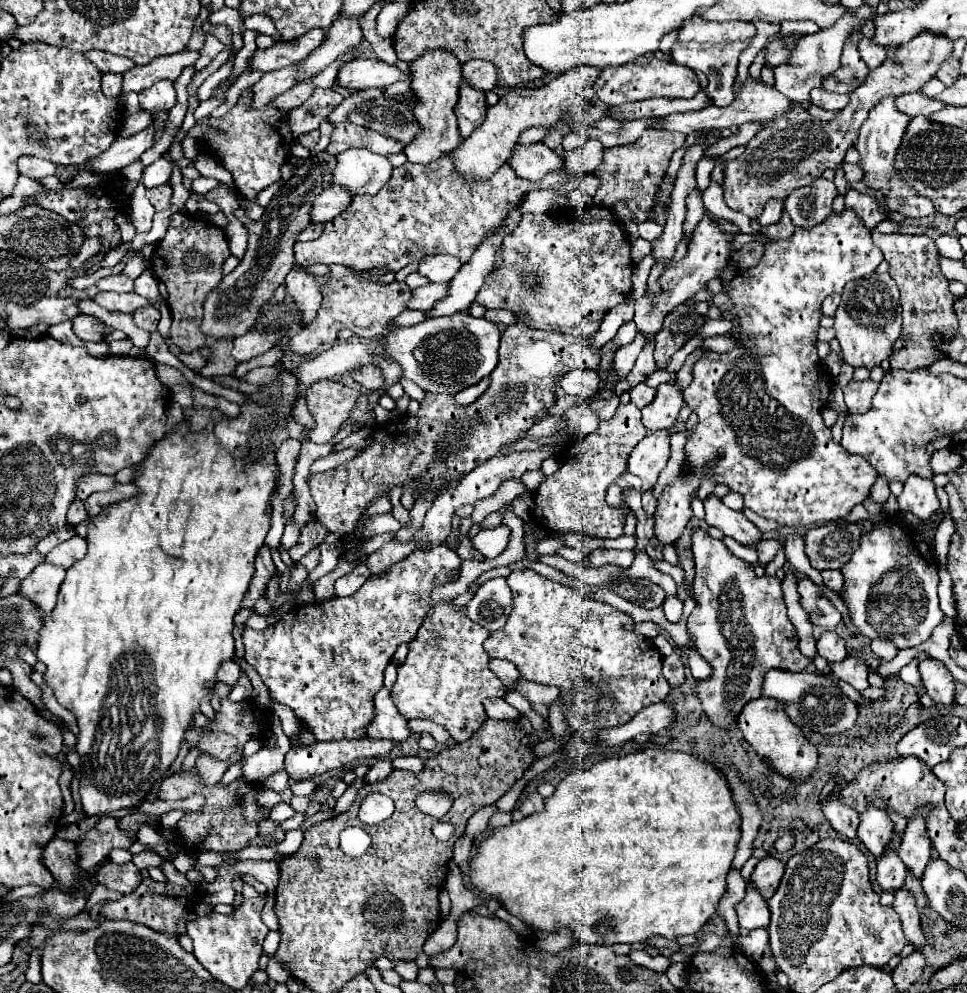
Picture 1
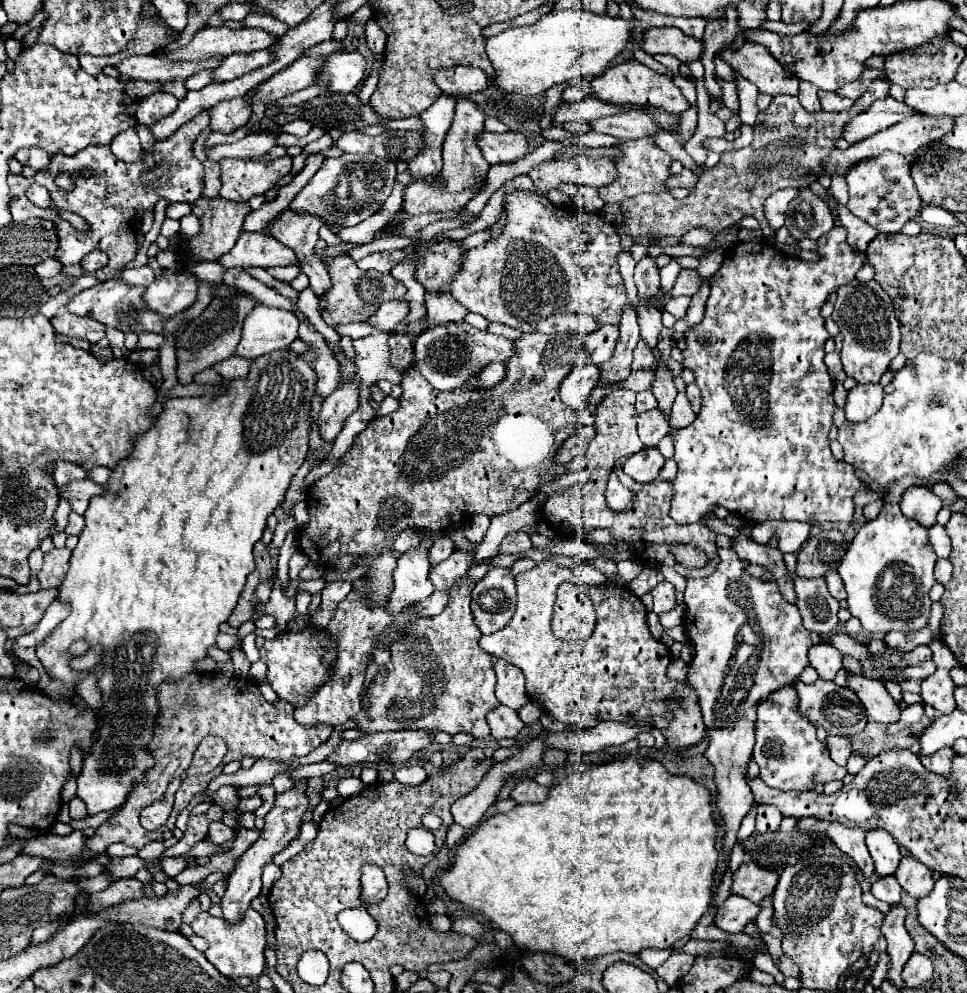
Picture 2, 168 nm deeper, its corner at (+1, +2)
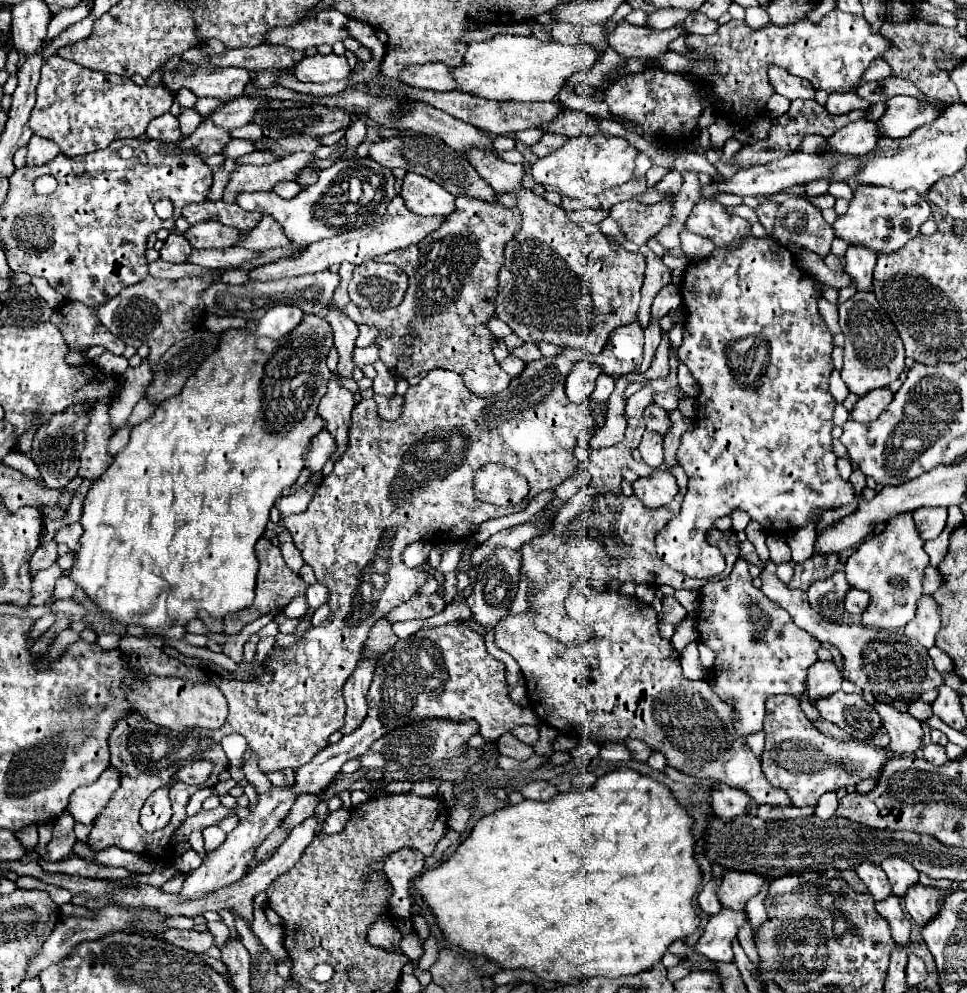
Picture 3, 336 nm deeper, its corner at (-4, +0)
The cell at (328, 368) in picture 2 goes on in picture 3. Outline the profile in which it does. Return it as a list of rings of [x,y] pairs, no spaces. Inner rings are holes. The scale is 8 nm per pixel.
[[[330,380],[328,392],[320,400],[318,412],[328,422],[326,430],[330,432],[330,436],[334,436],[334,442],[336,442],[336,448],[330,454],[330,460],[334,460],[334,462],[340,460],[342,452],[346,452],[346,448],[348,448],[350,416],[352,416],[354,406],[356,406],[356,402],[354,402],[352,392],[346,390],[344,386],[340,386],[338,380]]]

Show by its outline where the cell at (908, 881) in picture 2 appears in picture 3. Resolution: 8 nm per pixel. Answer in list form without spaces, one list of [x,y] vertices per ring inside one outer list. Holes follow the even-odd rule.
[[[916,884],[914,888],[910,888],[910,892],[906,894],[904,898],[904,908],[906,912],[912,916],[912,920],[918,924],[918,926],[924,926],[928,924],[934,916],[938,916],[938,900],[944,898],[944,892],[930,886],[922,886],[922,884]]]

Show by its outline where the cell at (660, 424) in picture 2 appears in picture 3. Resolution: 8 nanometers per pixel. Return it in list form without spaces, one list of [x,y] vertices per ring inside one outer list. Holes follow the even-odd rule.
[[[646,430],[644,432],[644,438],[642,438],[642,442],[638,444],[638,450],[640,450],[640,454],[642,454],[642,460],[648,464],[648,466],[654,466],[654,468],[658,468],[660,464],[662,464],[662,436],[660,434],[656,434],[656,432],[650,432],[650,430]]]

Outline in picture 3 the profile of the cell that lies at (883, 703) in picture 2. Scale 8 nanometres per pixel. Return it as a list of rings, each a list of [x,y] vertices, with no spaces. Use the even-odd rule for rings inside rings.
[[[876,704],[876,712],[882,718],[882,728],[890,736],[892,756],[914,756],[922,748],[922,724],[910,714],[894,710],[890,704]]]

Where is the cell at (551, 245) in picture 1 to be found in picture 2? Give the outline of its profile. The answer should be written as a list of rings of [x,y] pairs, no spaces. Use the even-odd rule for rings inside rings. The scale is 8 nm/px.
[[[517,190],[517,192],[509,194],[505,198],[505,208],[507,208],[507,226],[505,226],[503,234],[497,240],[489,240],[489,242],[473,248],[473,250],[469,250],[461,256],[461,268],[451,280],[451,296],[457,302],[461,302],[467,310],[485,316],[489,322],[501,322],[501,324],[507,324],[507,326],[517,328],[521,332],[589,334],[589,332],[593,332],[593,330],[597,330],[605,324],[617,326],[619,320],[621,320],[623,304],[625,304],[625,284],[623,284],[623,278],[621,278],[621,272],[619,272],[619,262],[617,262],[617,256],[619,256],[619,250],[621,250],[617,228],[611,222],[607,222],[599,212],[587,212],[587,210],[575,206],[575,204],[555,206],[545,196],[535,196],[535,194],[529,194],[529,192],[523,192],[523,190]]]

